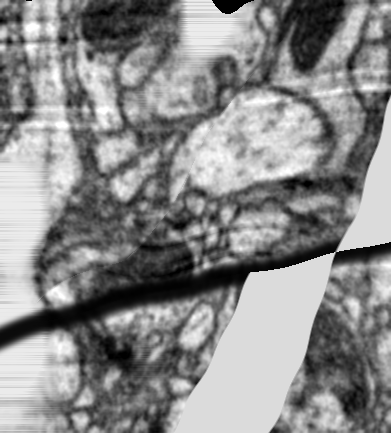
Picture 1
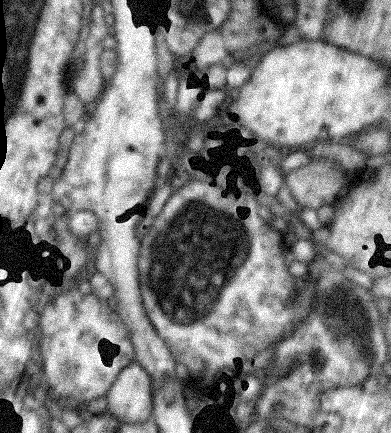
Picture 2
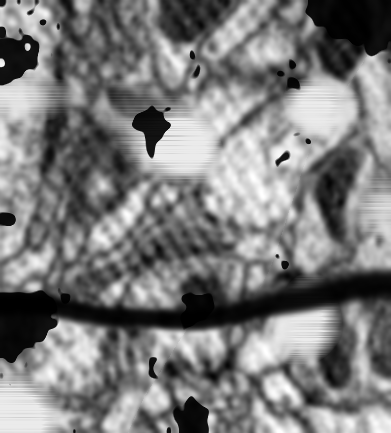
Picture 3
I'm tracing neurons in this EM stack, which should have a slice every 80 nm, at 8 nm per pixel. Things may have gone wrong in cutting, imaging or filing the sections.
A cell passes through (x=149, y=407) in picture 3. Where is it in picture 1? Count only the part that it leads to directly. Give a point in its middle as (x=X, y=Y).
(x=59, y=379)

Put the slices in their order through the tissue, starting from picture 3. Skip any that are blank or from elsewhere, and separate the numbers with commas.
3, 1, 2

